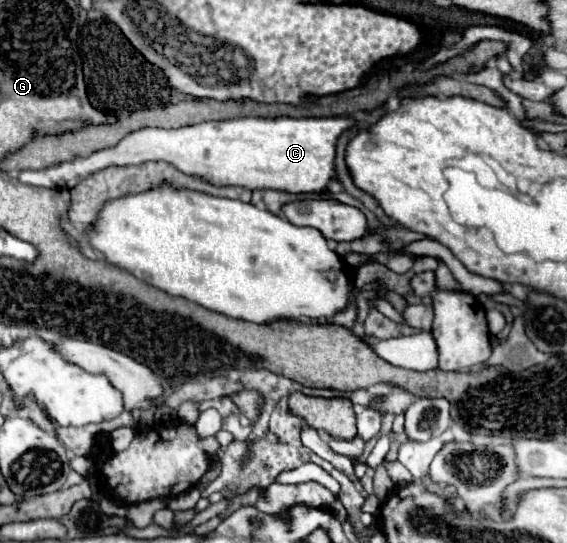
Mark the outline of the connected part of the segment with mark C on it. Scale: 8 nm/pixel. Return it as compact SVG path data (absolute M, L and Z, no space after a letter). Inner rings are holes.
M237 117L237 119L225 119L225 121L203 121L187 127L177 129L161 129L161 127L141 127L129 135L125 135L115 147L99 149L87 157L73 157L69 161L61 161L57 165L37 169L37 171L19 171L17 179L27 185L47 187L47 189L73 189L81 175L89 175L89 171L97 171L97 167L109 167L109 163L145 163L149 159L165 159L167 163L173 163L179 171L185 171L189 175L201 175L201 179L213 183L213 185L239 185L245 189L279 189L289 193L319 193L325 189L325 185L335 177L335 141L341 135L341 131L349 129L353 125L351 119L345 117L329 117L329 119L317 119L317 117L305 117L305 119L293 119L293 117Z

